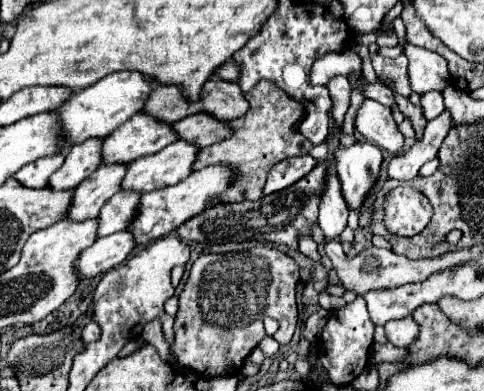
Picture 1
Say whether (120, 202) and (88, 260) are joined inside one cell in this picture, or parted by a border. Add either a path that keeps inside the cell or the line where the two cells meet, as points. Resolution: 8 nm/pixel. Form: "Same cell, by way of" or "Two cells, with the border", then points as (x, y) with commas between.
Two cells, with the border (97, 239), (103, 239), (103, 237), (127, 229)

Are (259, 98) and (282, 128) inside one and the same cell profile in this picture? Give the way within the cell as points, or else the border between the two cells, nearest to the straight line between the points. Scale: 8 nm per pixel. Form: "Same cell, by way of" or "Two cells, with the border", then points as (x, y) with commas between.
Same cell, by way of (271, 114)

